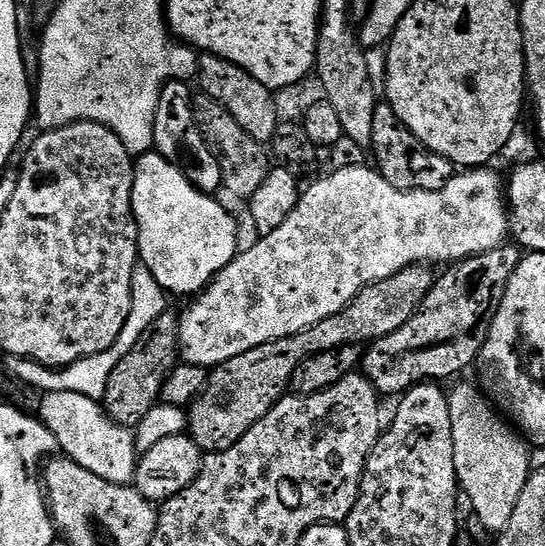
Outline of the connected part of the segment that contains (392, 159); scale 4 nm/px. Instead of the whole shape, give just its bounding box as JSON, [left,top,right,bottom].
[369,104,453,192]

